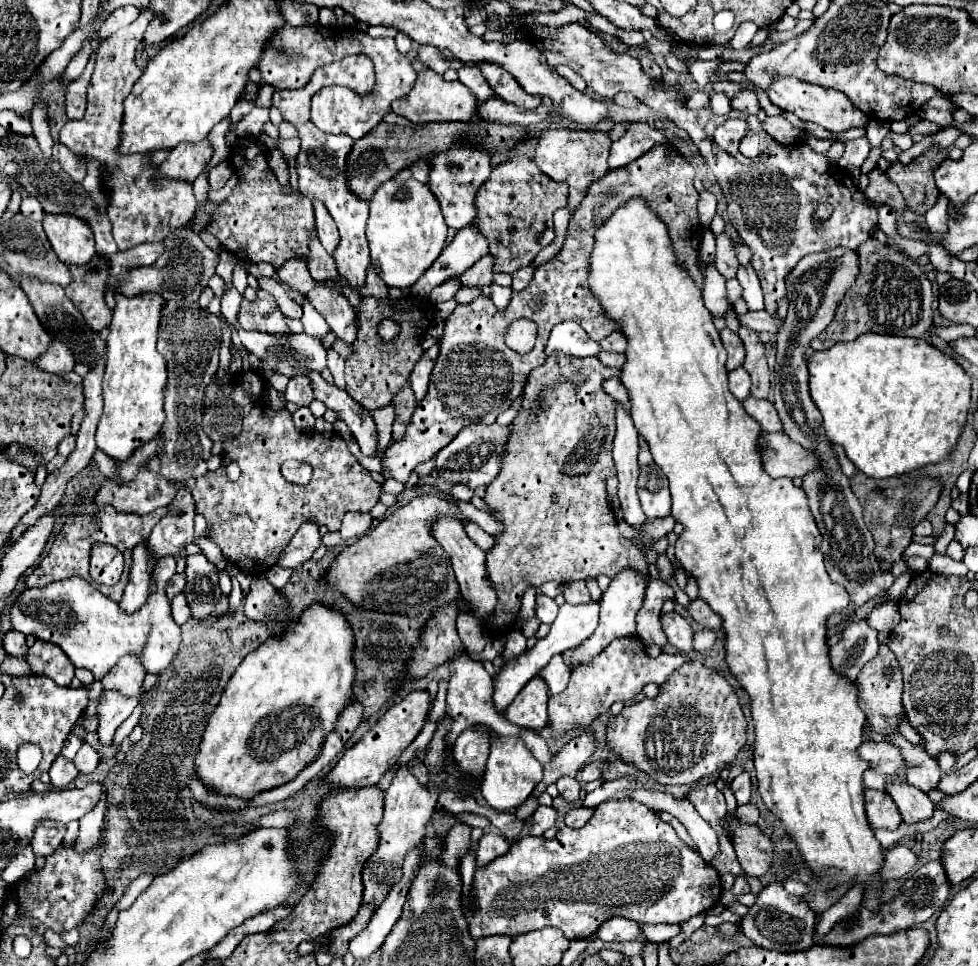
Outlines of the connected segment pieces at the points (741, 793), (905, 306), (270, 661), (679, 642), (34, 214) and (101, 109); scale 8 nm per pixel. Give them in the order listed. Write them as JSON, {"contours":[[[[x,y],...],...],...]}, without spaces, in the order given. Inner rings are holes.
{"contours":[[[[741,772],[733,784],[731,784],[731,790],[737,798],[737,802],[747,802],[749,800],[749,794],[751,794],[751,778],[747,772]]],[[[867,240],[861,244],[861,248],[857,248],[857,256],[859,274],[839,302],[833,322],[811,342],[811,348],[827,350],[835,342],[855,340],[865,332],[929,338],[929,328],[933,324],[933,292],[931,282],[919,266],[897,246],[881,244],[879,240]]],[[[309,604],[297,622],[287,624],[281,636],[265,640],[257,652],[251,652],[233,672],[221,702],[211,714],[201,748],[197,752],[197,774],[207,788],[225,796],[251,798],[261,790],[271,790],[293,780],[321,752],[325,736],[333,732],[337,716],[353,698],[353,632],[341,612],[323,604]]],[[[669,612],[665,616],[661,616],[661,626],[663,632],[669,640],[671,646],[675,646],[681,652],[693,652],[693,626],[689,624],[689,620],[685,620],[683,616],[679,616],[677,612]]],[[[25,196],[21,200],[21,212],[25,216],[29,216],[31,220],[41,220],[41,202],[39,200],[33,200],[33,196]]],[[[141,10],[139,18],[107,36],[97,48],[95,72],[87,88],[87,112],[81,120],[69,120],[59,132],[63,142],[73,154],[93,158],[101,164],[101,184],[109,188],[107,214],[113,224],[113,238],[119,250],[129,250],[145,242],[163,242],[169,232],[185,226],[195,208],[197,200],[193,184],[187,180],[171,180],[159,172],[159,164],[151,160],[151,154],[121,154],[121,126],[123,126],[123,100],[143,74],[135,64],[135,50],[141,44],[143,32],[153,18],[153,10]]]]}

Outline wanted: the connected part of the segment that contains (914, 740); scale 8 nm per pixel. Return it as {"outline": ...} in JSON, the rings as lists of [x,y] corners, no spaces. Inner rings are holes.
{"outline":[[[907,720],[901,721],[900,733],[914,746],[921,747],[922,737],[919,735],[918,731],[911,727]]]}

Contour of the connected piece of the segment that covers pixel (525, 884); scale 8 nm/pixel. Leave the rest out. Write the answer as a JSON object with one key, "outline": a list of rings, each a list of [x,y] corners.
{"outline":[[[607,800],[595,808],[595,814],[583,828],[563,826],[553,840],[543,840],[539,836],[517,840],[505,856],[475,870],[473,886],[479,898],[479,914],[465,910],[473,938],[495,934],[519,936],[545,926],[555,926],[563,930],[569,940],[583,940],[593,936],[597,928],[613,916],[643,924],[681,924],[691,916],[717,906],[721,896],[721,878],[717,870],[685,844],[675,834],[673,826],[633,800]]]}

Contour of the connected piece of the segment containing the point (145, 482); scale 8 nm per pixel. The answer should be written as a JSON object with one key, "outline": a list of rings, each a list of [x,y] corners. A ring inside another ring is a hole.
{"outline":[[[141,468],[137,480],[131,480],[129,484],[119,486],[113,480],[103,482],[93,498],[93,504],[97,510],[113,506],[121,512],[147,514],[157,506],[169,506],[173,492],[177,492],[177,488],[173,488],[173,484],[169,484],[169,480],[165,480],[161,474],[153,474],[149,468]]]}

